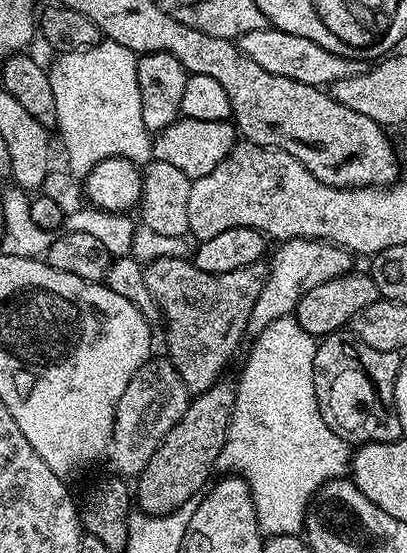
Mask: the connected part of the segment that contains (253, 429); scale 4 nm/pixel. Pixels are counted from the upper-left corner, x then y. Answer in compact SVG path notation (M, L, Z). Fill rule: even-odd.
M291 315L270 322L270 326L266 326L266 330L262 330L251 343L248 361L236 384L236 401L219 467L247 482L256 521L265 537L294 536L304 532L304 519L308 517L308 509L320 487L327 480L343 477L349 471L350 445L326 426L326 418L322 418L318 410L318 398L314 394L317 337L302 330L295 315Z

